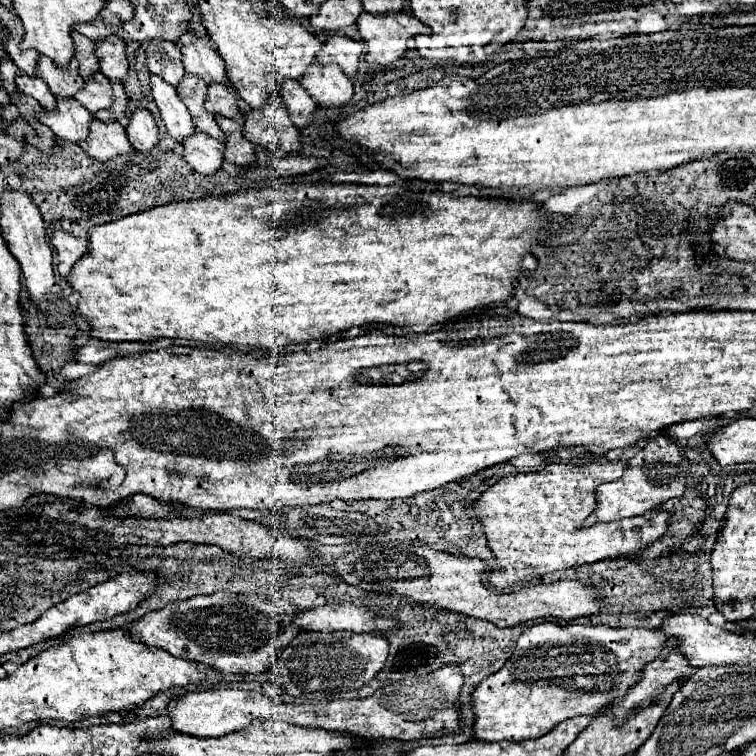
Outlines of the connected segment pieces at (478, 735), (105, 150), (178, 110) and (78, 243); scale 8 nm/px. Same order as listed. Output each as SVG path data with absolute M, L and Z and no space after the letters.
M545 620L525 628L517 640L517 664L515 664L515 656L511 656L499 672L485 678L473 692L473 706L477 714L473 726L475 740L519 742L519 740L539 738L567 718L579 714L595 716L599 710L607 708L607 704L611 704L613 700L621 700L625 692L641 680L639 672L643 672L643 668L649 662L661 656L661 650L665 656L665 648L663 648L665 642L667 636L663 632L633 628L633 626L627 628L583 626L583 624L561 626L553 620Z
M93 118L89 124L89 136L87 136L87 140L81 140L79 146L91 158L103 162L113 156L133 152L133 146L129 144L129 140L123 132L125 132L123 126L115 120L101 122L99 118Z
M151 74L149 82L151 82L153 100L159 108L161 120L163 120L169 136L173 136L177 142L181 142L185 136L189 136L195 130L191 116L189 116L189 110L179 100L175 88L171 84L167 84L161 76Z
M53 230L49 242L57 250L57 260L59 260L57 272L61 274L61 278L67 278L73 264L87 252L87 240L75 238L73 234L63 230Z

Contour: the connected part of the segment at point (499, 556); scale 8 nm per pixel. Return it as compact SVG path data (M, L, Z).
M625 462L585 466L547 464L541 472L507 474L487 488L473 502L473 510L477 520L483 524L487 544L497 560L495 570L491 572L493 586L499 590L515 588L525 582L527 576L543 576L557 570L591 564L607 556L637 552L659 540L669 522L669 512L665 510L653 510L633 520L595 524L591 528L579 526L597 506L595 486L619 480L625 468Z

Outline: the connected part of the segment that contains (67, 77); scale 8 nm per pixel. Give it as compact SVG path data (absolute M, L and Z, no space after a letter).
M39 56L35 76L43 78L55 96L69 96L69 98L73 96L73 92L77 92L77 88L81 88L81 82L83 82L83 78L77 72L75 56L71 58L67 68L59 68L47 56Z

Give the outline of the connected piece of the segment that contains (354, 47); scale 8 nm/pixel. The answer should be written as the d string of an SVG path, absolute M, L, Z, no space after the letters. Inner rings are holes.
M333 34L325 36L324 48L316 53L317 64L339 64L349 80L357 72L360 57L368 52L368 44L364 41L355 41L345 35Z

